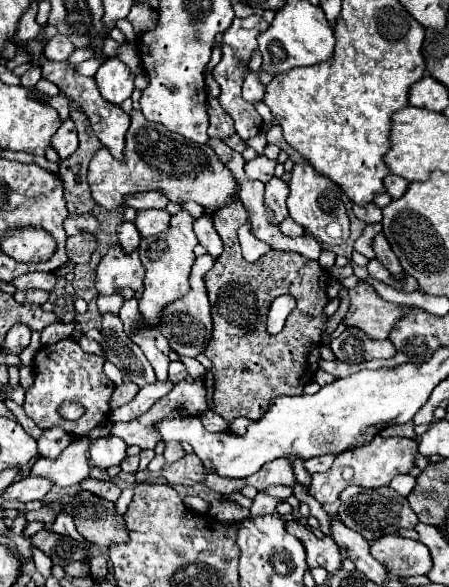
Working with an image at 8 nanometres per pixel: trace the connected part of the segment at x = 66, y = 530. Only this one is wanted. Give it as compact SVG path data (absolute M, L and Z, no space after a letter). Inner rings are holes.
M61 510L61 512L57 514L57 520L53 522L53 526L51 526L51 528L53 528L55 532L59 532L59 534L65 534L65 536L71 536L71 538L75 538L75 540L83 542L83 536L77 532L73 518L71 518L65 510Z

